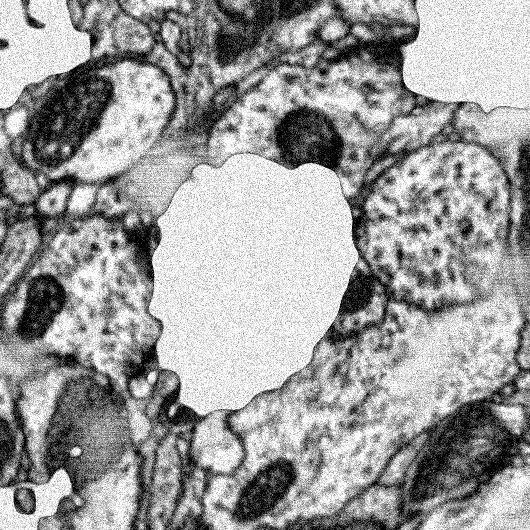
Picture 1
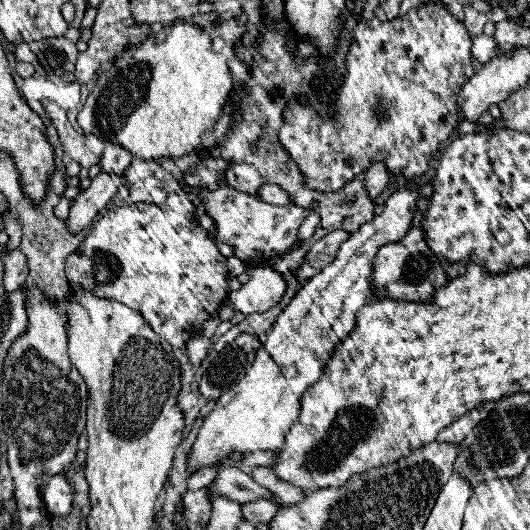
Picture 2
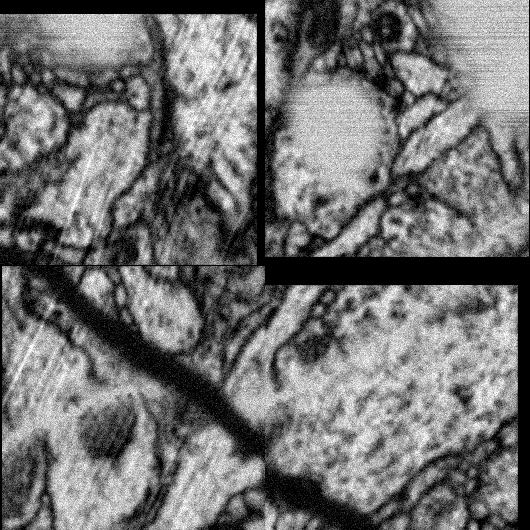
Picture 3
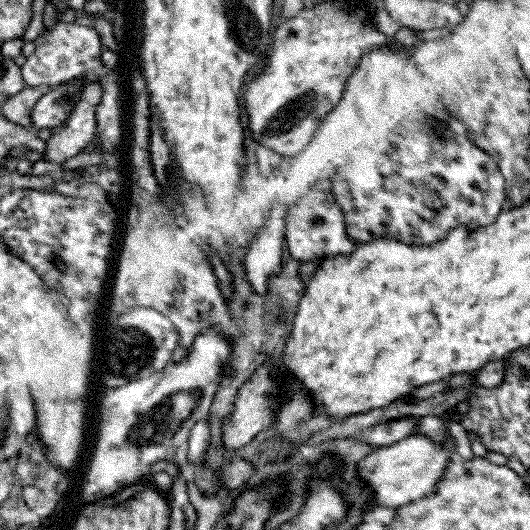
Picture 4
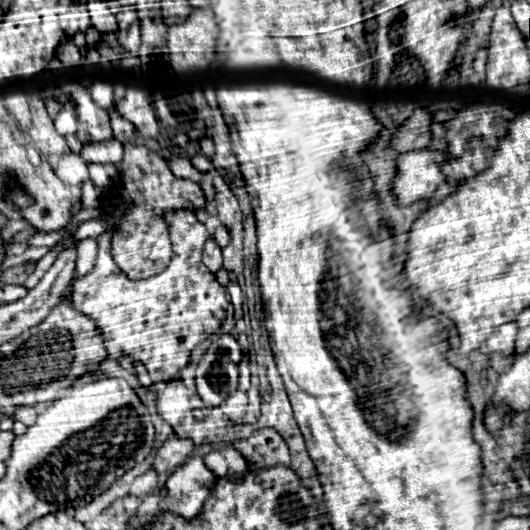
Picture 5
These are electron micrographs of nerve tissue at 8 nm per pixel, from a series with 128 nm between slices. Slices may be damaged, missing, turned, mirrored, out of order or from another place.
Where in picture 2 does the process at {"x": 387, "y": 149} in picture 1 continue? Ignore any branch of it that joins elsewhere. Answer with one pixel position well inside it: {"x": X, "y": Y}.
{"x": 497, "y": 81}

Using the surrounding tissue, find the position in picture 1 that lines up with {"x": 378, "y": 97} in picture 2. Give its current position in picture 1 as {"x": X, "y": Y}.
{"x": 311, "y": 131}

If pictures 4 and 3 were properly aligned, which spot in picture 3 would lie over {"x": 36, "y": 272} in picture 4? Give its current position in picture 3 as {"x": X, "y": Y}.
{"x": 73, "y": 329}

